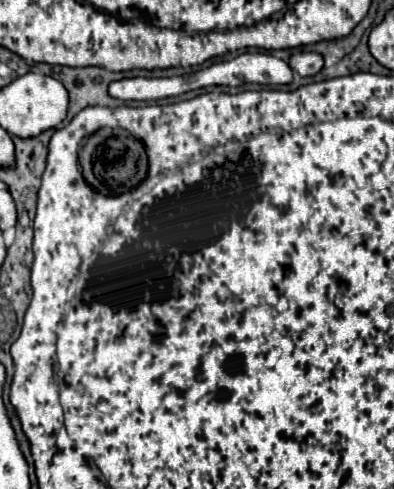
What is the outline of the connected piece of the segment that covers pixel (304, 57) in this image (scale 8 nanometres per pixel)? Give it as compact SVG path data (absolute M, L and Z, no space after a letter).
M296 52L290 56L288 60L290 68L296 70L300 76L314 76L320 72L320 68L324 66L324 60L320 54L316 52Z

